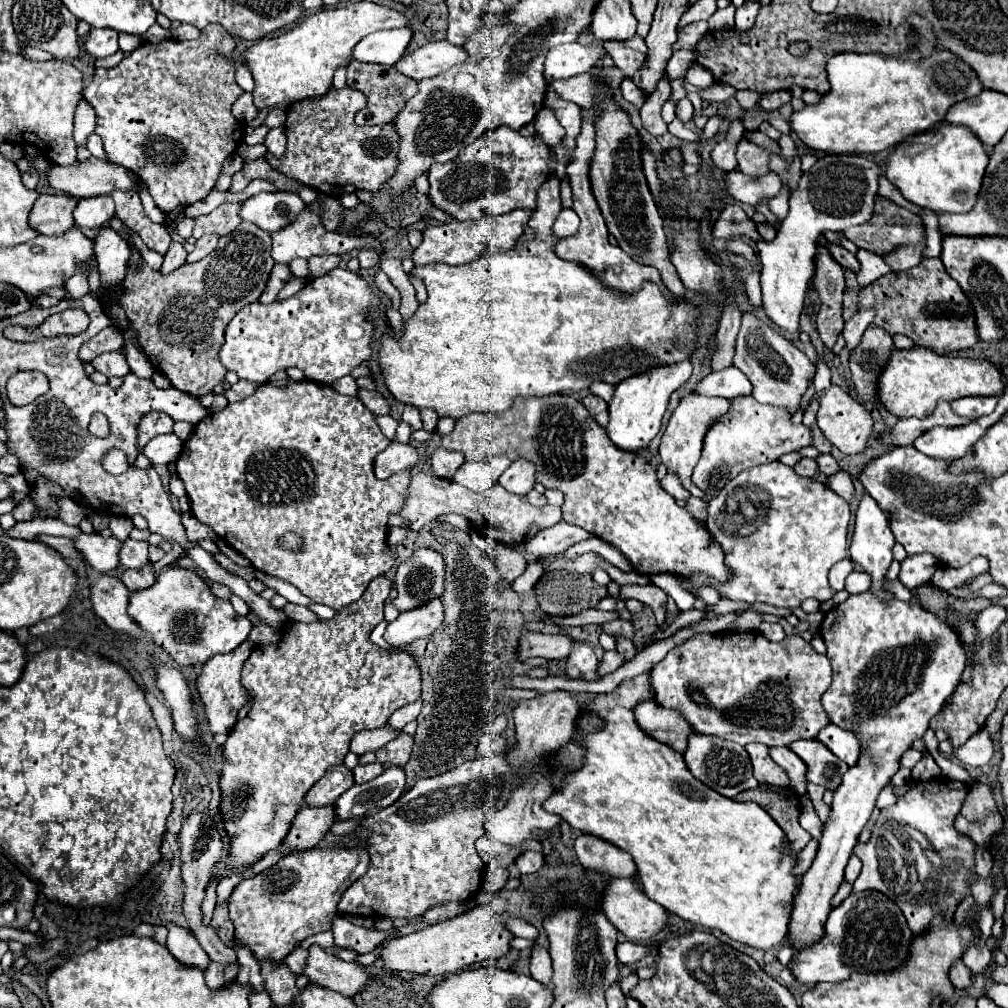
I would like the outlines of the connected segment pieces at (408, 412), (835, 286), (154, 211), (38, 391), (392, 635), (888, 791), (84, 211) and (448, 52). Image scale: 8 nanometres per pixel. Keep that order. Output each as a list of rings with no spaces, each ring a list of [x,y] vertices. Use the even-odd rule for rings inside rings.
[[[412,405],[405,406],[404,412],[402,414],[402,419],[403,421],[411,425],[411,428],[413,429],[413,431],[423,428],[420,411]]]
[[[819,247],[815,255],[813,287],[821,299],[817,311],[817,331],[825,347],[833,347],[839,333],[843,331],[843,267],[831,257],[827,247]]]
[[[145,185],[143,191],[139,191],[139,197],[141,199],[144,211],[146,215],[156,223],[162,223],[165,218],[165,214],[161,212],[156,204],[154,203],[153,198],[149,194],[149,191]]]
[[[21,371],[9,379],[9,401],[27,405],[47,391],[47,377],[39,371]]]
[[[439,599],[429,601],[413,611],[401,613],[395,621],[389,623],[383,639],[393,649],[403,649],[421,637],[429,637],[443,621],[443,603]]]
[[[889,782],[880,792],[879,804],[880,809],[889,807],[896,803],[896,797],[893,794],[893,784]]]
[[[109,195],[81,199],[79,205],[73,211],[75,225],[81,227],[81,229],[99,231],[113,217],[115,217],[115,205],[113,205],[113,199]]]
[[[443,39],[443,41],[427,43],[417,51],[413,51],[411,55],[405,55],[395,67],[403,75],[419,81],[425,77],[435,77],[439,73],[445,73],[453,65],[461,65],[465,59],[467,59],[467,51],[463,47],[451,45],[447,39]]]

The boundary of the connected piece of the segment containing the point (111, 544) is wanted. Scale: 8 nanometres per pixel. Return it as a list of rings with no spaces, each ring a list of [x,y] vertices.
[[[99,533],[81,535],[75,539],[75,547],[83,553],[89,567],[107,573],[119,567],[119,547],[123,543],[117,537],[101,537]]]

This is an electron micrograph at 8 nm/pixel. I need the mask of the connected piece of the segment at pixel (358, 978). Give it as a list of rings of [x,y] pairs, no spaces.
[[[319,945],[309,947],[309,957],[303,969],[303,975],[311,983],[329,987],[345,997],[353,997],[365,989],[371,975],[357,963],[347,963]]]

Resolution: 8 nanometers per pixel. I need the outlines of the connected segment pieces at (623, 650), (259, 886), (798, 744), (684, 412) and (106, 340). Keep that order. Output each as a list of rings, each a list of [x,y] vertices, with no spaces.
[[[617,637],[617,651],[625,657],[625,661],[635,659],[635,655],[637,655],[635,645],[629,639],[625,639],[625,637]]]
[[[331,845],[327,849],[305,849],[305,851],[293,851],[291,855],[285,855],[277,861],[277,865],[269,867],[267,871],[245,879],[235,887],[235,891],[229,897],[229,917],[235,925],[235,939],[243,945],[247,945],[257,959],[271,957],[273,961],[283,961],[291,951],[293,945],[317,935],[321,931],[329,931],[333,919],[339,915],[337,905],[347,891],[363,873],[369,869],[369,853],[365,847],[343,847],[343,845]]]
[[[799,739],[799,741],[793,741],[789,747],[805,761],[807,779],[811,783],[823,785],[831,791],[839,787],[839,781],[843,773],[849,769],[849,765],[839,761],[839,757],[835,757],[835,753],[831,753],[819,739],[811,739],[811,741]]]
[[[691,393],[681,399],[681,403],[673,411],[673,415],[665,427],[665,433],[661,437],[661,445],[659,445],[661,461],[665,463],[669,473],[675,473],[681,479],[681,485],[685,489],[689,489],[695,497],[703,497],[703,493],[691,481],[691,473],[703,451],[703,437],[707,435],[707,429],[711,429],[711,425],[715,421],[719,421],[719,417],[727,415],[729,407],[731,407],[731,401],[725,397],[705,397],[699,393]]]
[[[107,327],[107,329],[103,329],[99,335],[95,335],[93,339],[89,339],[89,341],[81,347],[79,357],[81,357],[81,361],[91,361],[91,359],[95,359],[99,353],[119,351],[119,349],[123,349],[123,345],[125,345],[125,339],[123,339],[121,331],[115,329],[115,327]]]

